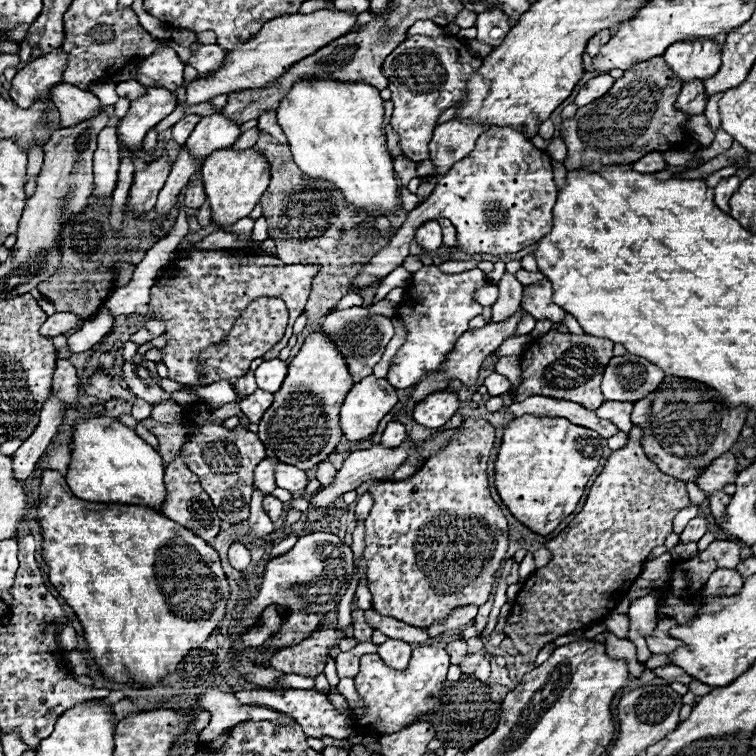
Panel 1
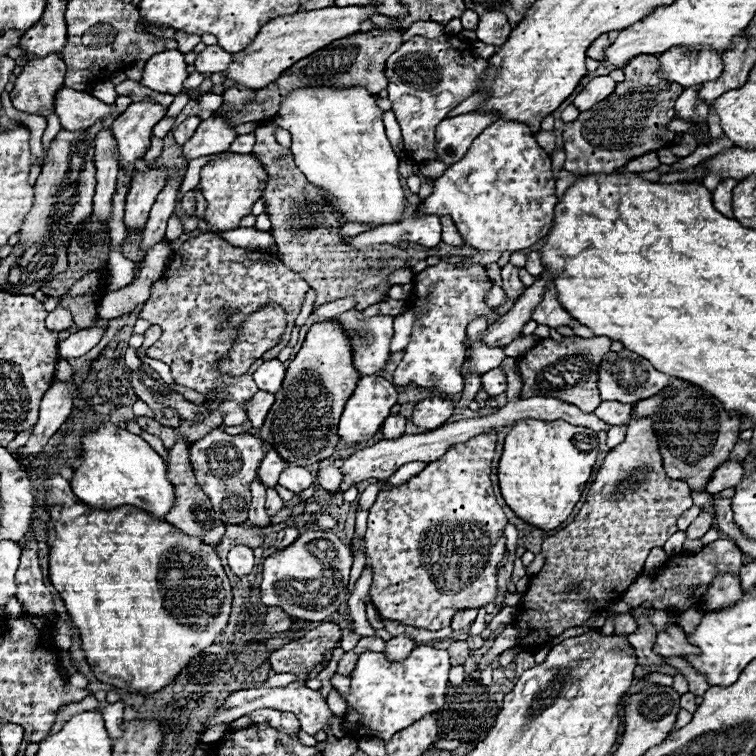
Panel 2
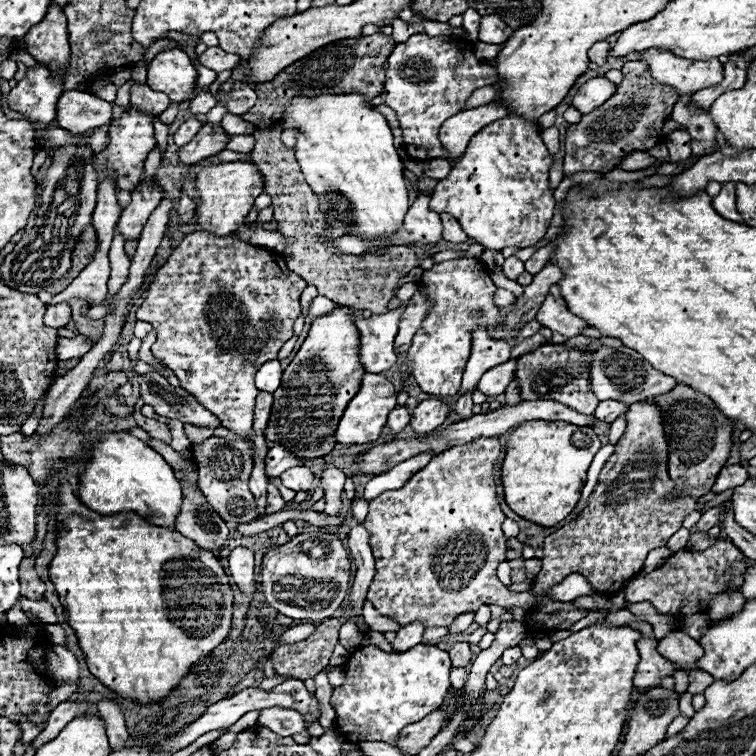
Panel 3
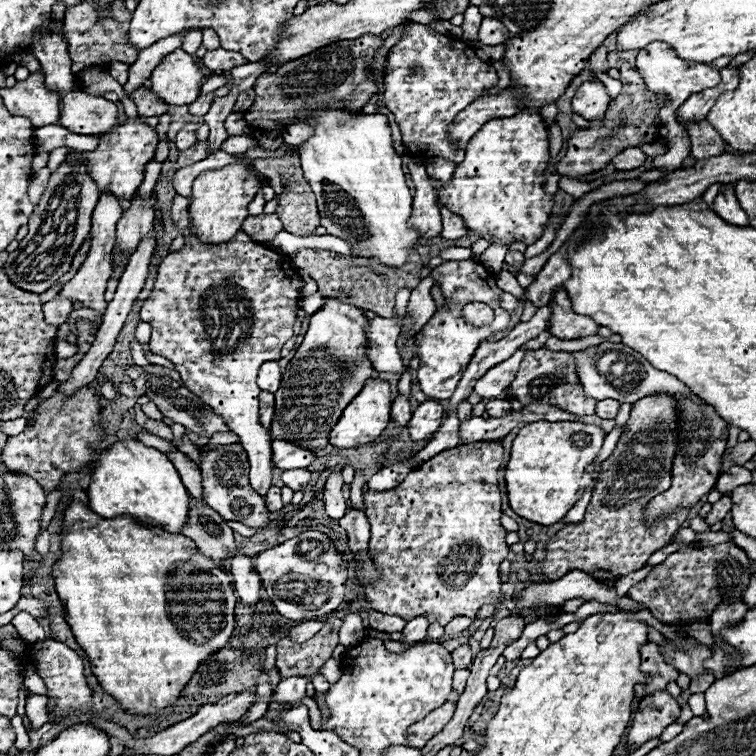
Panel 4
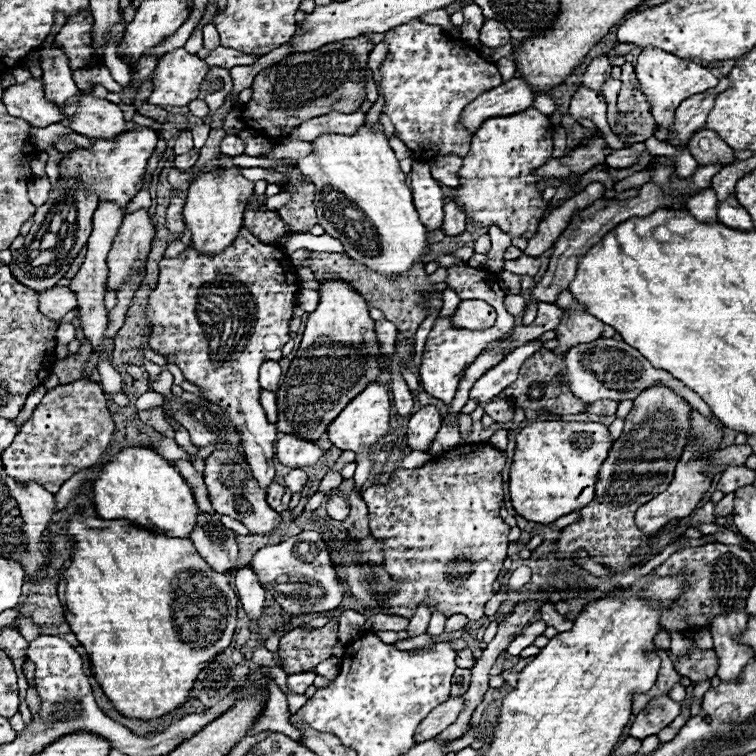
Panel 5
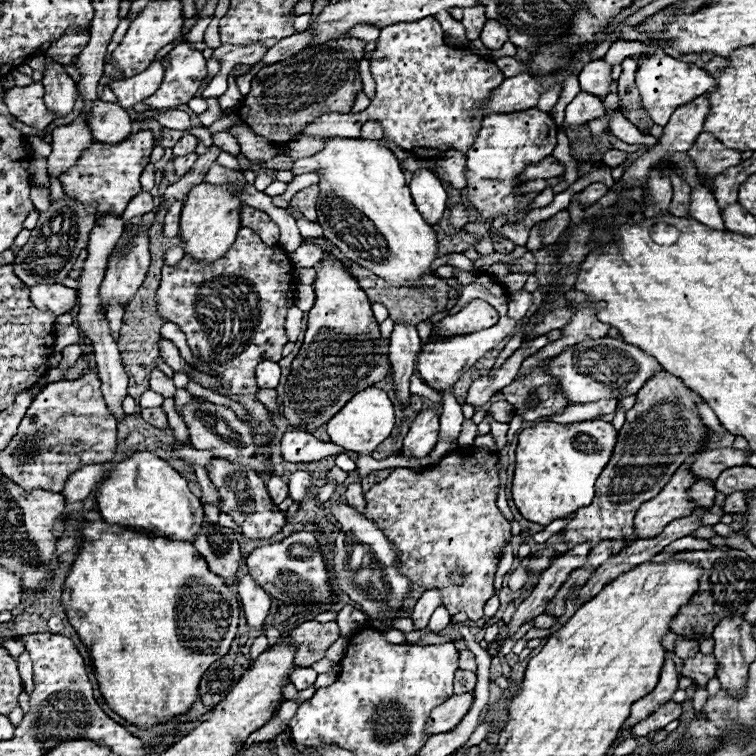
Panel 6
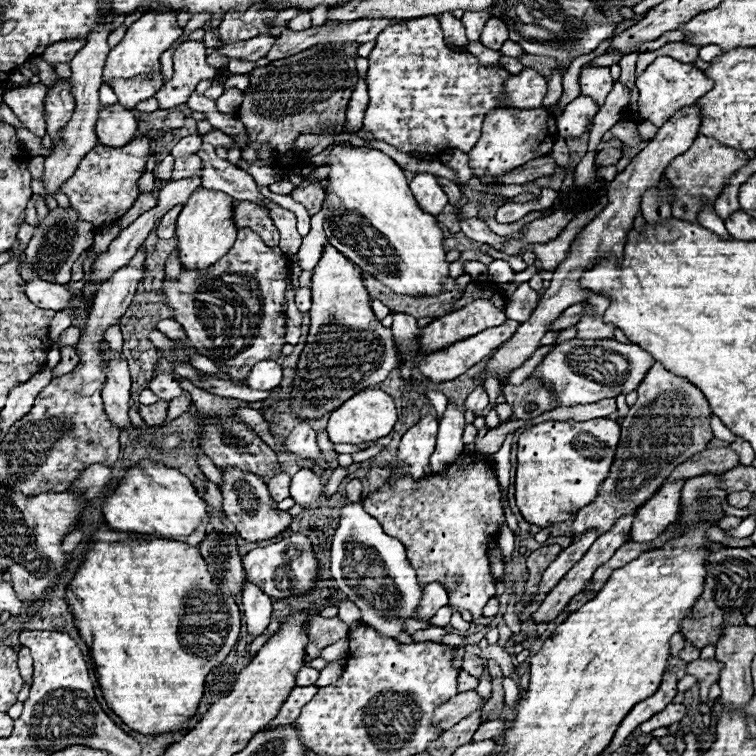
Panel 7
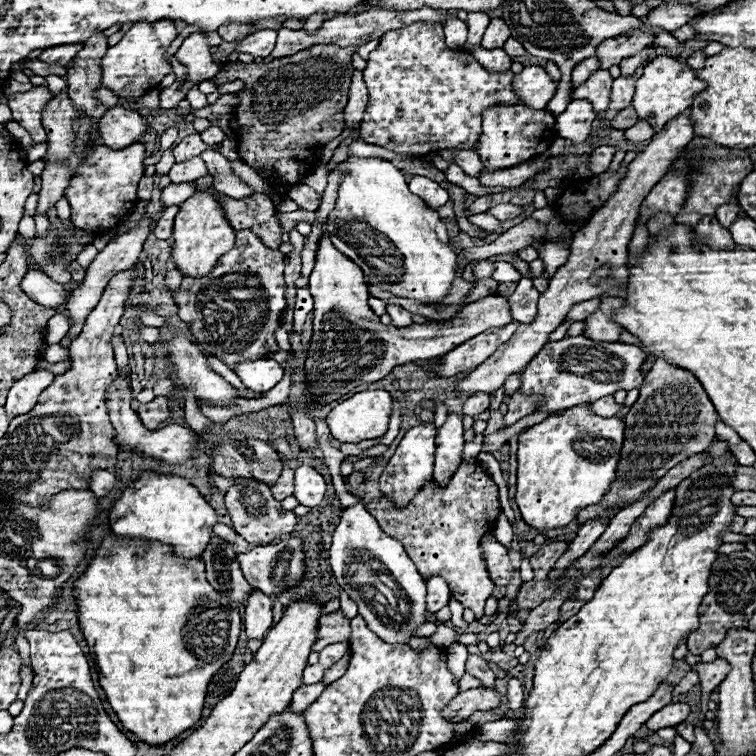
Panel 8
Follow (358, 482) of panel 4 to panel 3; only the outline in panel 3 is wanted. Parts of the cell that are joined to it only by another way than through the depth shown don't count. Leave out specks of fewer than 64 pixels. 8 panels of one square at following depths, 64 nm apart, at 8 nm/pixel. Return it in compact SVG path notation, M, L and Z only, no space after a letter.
M355 497L353 499L352 515L360 523L364 523L368 514L369 503L367 503L362 497Z

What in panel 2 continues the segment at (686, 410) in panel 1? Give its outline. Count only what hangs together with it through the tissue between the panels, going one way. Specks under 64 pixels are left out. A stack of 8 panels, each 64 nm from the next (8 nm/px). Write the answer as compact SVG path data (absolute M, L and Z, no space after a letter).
M670 378L670 384L658 394L636 402L634 416L652 418L666 474L688 482L694 492L702 492L712 470L716 470L720 462L728 460L742 422L742 414L724 410L720 400L716 400L710 392L680 378Z

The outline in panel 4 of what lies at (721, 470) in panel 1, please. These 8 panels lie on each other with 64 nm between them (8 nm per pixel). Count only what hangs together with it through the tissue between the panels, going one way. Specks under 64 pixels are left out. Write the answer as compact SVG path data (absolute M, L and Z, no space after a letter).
M730 466L726 472L720 474L718 482L716 482L716 490L726 494L732 492L736 486L740 484L750 484L752 482L752 472L746 470L744 466Z

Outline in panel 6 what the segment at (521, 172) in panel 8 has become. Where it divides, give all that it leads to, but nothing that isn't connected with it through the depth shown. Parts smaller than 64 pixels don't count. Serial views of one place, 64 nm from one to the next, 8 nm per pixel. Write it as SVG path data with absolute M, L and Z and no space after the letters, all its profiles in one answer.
M548 156L544 158L544 162L538 162L536 166L528 166L524 170L524 174L520 174L520 180L538 180L538 178L558 178L558 176L564 176L564 164L560 162L554 162L554 156Z

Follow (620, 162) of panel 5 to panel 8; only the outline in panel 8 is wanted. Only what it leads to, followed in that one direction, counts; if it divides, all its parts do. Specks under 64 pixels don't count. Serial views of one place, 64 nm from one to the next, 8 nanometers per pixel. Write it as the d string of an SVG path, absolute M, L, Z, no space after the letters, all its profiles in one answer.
M598 146L594 152L592 152L592 158L588 162L592 174L600 174L600 172L606 172L608 164L612 162L616 154L616 148L614 146Z

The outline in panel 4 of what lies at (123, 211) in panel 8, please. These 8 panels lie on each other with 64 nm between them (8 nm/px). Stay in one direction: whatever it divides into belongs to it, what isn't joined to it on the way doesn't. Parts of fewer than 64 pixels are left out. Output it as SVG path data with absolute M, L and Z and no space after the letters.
M128 118L124 124L116 126L112 132L102 134L102 142L98 150L84 152L82 160L88 166L88 172L92 172L92 180L98 184L102 192L110 192L114 196L132 198L142 184L144 178L144 166L152 160L154 150L158 144L158 134L154 128L150 128L144 118Z

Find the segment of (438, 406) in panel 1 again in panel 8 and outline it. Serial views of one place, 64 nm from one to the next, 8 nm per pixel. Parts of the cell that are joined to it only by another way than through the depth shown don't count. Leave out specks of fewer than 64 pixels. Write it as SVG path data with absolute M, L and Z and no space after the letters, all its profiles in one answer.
M424 422L420 426L410 428L404 438L400 440L394 456L390 458L388 466L384 468L386 474L380 476L380 488L382 494L390 496L396 506L406 506L408 500L416 496L416 492L432 480L432 466L434 466L434 438L436 438L436 426L432 422Z

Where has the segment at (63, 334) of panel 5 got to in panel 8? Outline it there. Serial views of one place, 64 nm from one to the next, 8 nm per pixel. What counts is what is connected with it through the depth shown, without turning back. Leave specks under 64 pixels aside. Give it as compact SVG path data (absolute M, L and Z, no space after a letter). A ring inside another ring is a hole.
M180 182L180 184L168 184L162 190L162 210L168 206L176 206L182 204L184 200L188 200L192 194L196 192L196 182ZM144 214L144 216L140 218L140 222L138 222L136 228L132 228L132 230L126 232L126 234L118 234L110 244L106 244L106 248L100 250L98 256L94 258L94 262L90 264L88 274L86 274L86 278L82 280L82 284L68 294L66 308L68 308L68 312L70 312L70 316L72 316L72 322L74 322L74 326L71 326L70 330L68 330L68 336L70 336L72 340L80 334L88 312L92 312L92 306L96 306L96 302L100 300L100 294L102 294L104 286L108 284L108 280L110 280L114 274L118 274L120 270L128 270L130 266L136 264L136 260L138 260L138 256L140 256L140 252L142 252L142 244L144 244L144 240L146 240L148 234L150 234L152 222L156 222L156 216Z

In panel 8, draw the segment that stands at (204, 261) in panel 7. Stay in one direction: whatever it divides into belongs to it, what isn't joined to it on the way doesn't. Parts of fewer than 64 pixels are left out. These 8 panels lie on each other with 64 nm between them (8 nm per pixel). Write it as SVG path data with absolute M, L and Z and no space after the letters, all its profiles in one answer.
M196 192L180 206L180 212L176 214L174 246L172 246L174 266L182 270L184 276L202 278L204 274L208 274L208 270L212 270L212 266L216 266L222 254L232 250L234 238L236 238L236 230L226 220L220 200L210 192Z

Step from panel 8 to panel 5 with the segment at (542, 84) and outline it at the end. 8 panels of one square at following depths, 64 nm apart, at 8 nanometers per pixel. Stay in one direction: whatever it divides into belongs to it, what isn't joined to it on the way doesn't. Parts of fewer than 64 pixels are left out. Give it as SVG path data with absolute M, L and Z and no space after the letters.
M512 78L506 84L488 90L488 94L480 94L480 98L472 100L460 114L460 124L468 134L474 134L484 120L518 114L524 108L530 108L532 102L532 88L522 78Z

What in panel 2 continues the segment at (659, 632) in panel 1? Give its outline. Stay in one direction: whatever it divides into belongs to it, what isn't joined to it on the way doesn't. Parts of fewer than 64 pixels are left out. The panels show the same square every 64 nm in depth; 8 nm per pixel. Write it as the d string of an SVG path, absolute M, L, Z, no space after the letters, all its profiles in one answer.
M668 624L664 632L656 636L654 652L660 656L684 656L684 654L698 654L696 646L688 644L684 638L684 632L678 624Z

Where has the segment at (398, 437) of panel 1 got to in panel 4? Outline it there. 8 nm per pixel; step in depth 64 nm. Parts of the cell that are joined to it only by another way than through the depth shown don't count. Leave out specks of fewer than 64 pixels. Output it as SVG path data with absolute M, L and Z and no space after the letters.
M396 398L394 400L394 404L392 404L392 422L394 422L394 426L398 428L398 426L406 426L408 424L408 420L410 420L410 416L412 416L412 412L410 412L410 402L408 402L408 398Z

